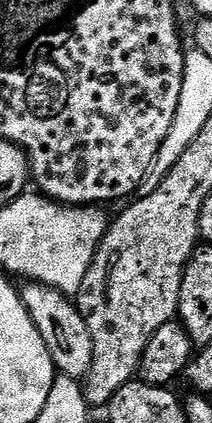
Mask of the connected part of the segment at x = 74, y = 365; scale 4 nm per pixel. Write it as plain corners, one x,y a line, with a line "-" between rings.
28,282
21,285
19,292
42,340
46,340
46,348
54,360
57,371
66,377
83,379
92,363
92,341
90,328
86,328
84,317
76,307
75,301
69,295
44,286
41,282

